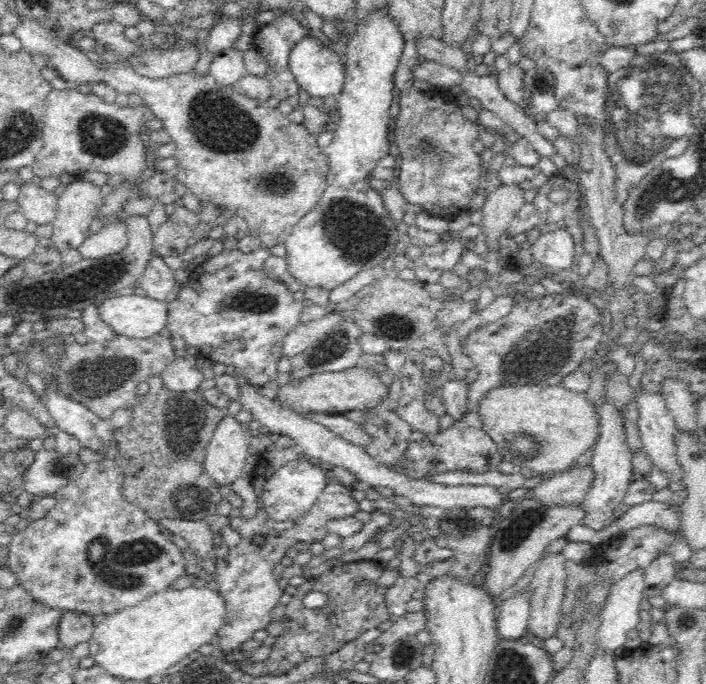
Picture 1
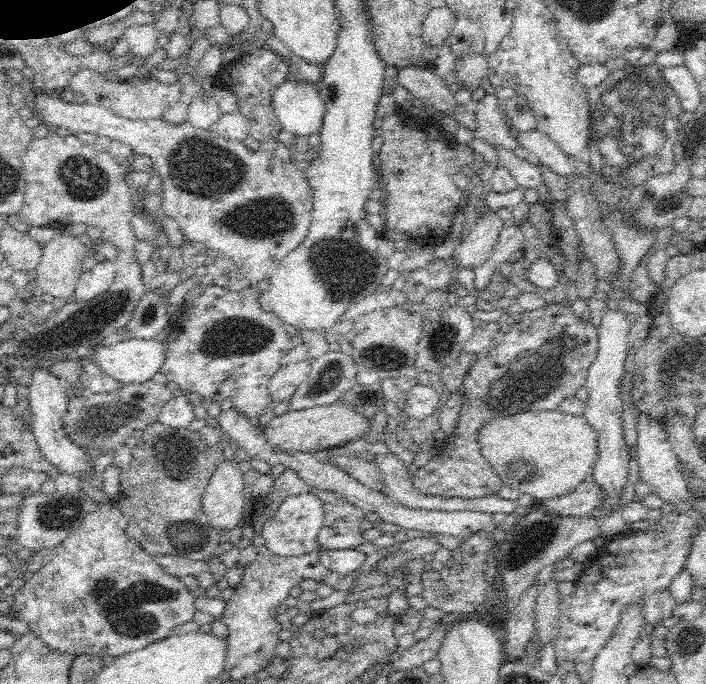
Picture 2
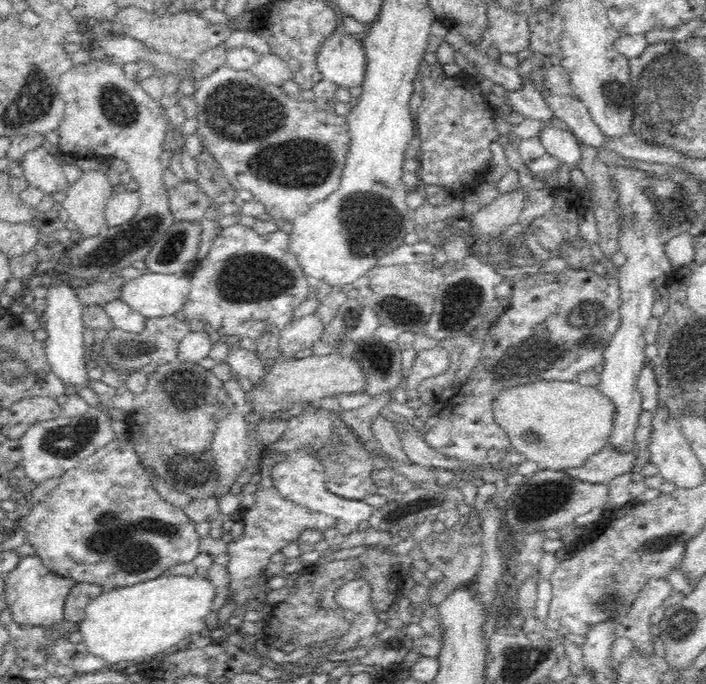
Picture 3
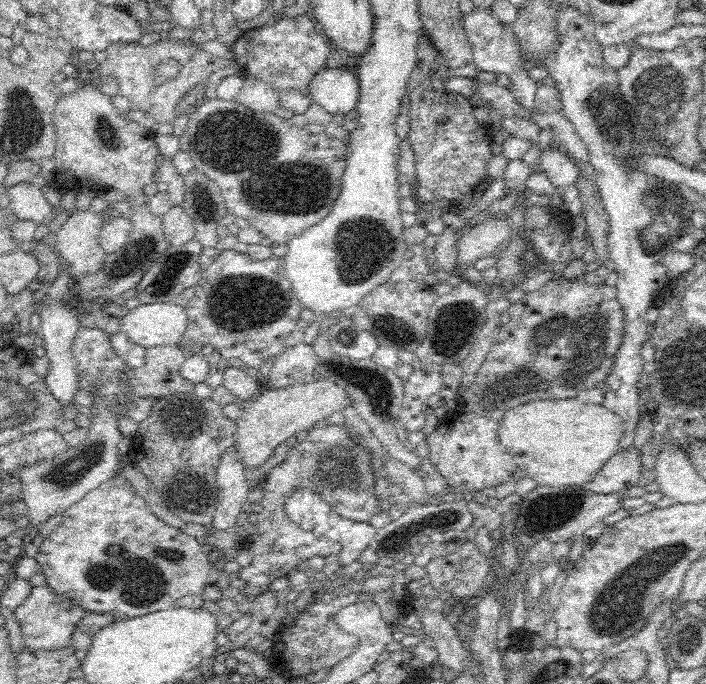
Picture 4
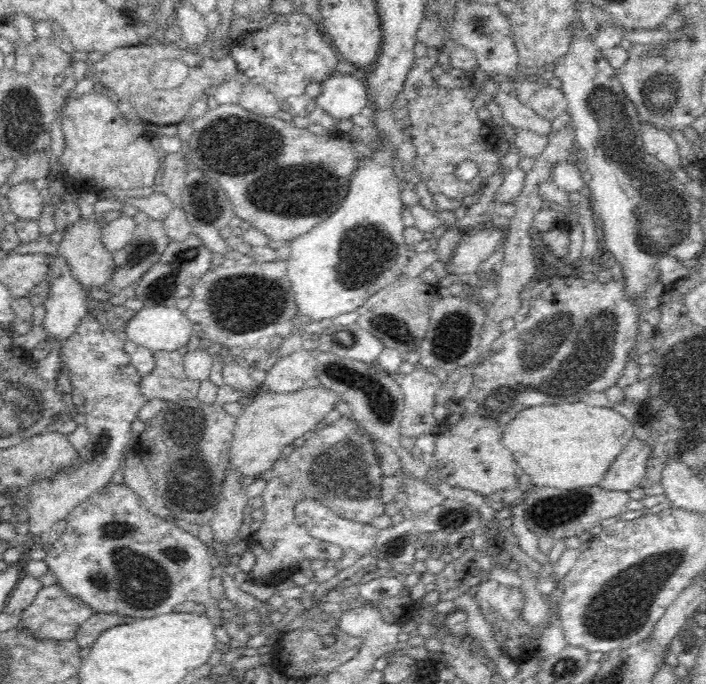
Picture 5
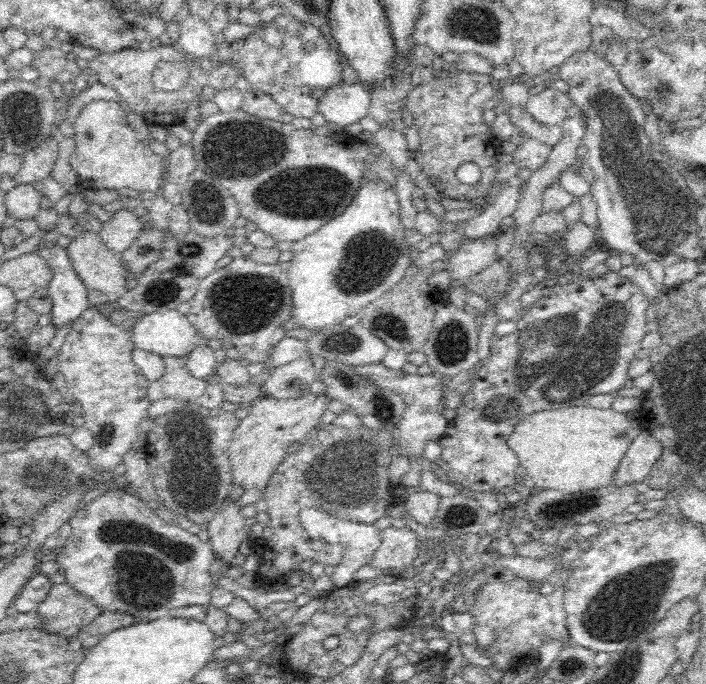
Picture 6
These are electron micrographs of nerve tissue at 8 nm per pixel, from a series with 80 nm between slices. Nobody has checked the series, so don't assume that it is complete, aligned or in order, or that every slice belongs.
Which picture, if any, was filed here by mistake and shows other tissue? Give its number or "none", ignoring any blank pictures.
none

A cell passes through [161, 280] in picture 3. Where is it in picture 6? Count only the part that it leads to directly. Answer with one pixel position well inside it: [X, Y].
[169, 335]

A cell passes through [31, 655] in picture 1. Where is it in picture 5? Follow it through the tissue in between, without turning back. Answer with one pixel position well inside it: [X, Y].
[55, 616]

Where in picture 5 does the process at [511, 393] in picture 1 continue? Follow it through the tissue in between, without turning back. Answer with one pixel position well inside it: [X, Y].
[570, 446]

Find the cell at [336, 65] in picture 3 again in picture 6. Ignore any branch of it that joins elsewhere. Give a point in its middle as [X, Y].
[347, 104]

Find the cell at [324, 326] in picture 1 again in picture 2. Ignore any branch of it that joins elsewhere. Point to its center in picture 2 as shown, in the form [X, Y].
[284, 384]

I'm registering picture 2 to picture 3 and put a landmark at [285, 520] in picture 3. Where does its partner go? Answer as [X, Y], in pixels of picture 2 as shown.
[286, 577]

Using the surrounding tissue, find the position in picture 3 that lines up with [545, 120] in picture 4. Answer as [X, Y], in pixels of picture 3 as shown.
[557, 106]

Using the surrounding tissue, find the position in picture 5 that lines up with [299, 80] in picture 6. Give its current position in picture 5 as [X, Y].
[299, 80]

